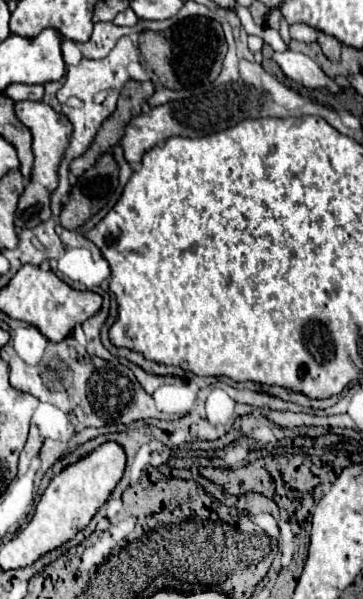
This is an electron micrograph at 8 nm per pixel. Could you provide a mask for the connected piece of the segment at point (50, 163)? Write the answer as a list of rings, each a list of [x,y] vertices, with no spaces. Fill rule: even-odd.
[[[18,101],[16,103],[16,115],[18,119],[30,129],[34,143],[34,169],[32,177],[18,201],[18,211],[16,211],[16,227],[18,229],[32,229],[52,217],[50,211],[50,195],[58,187],[58,165],[66,153],[66,145],[70,143],[70,133],[72,133],[72,123],[64,113],[56,113],[50,105],[42,101]]]

